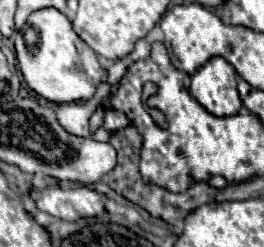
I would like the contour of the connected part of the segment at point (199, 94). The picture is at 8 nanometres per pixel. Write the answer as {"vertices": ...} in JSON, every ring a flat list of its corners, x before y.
{"vertices":[[211,58,191,76,191,96,213,116,233,116,241,108,237,72,223,58]]}

